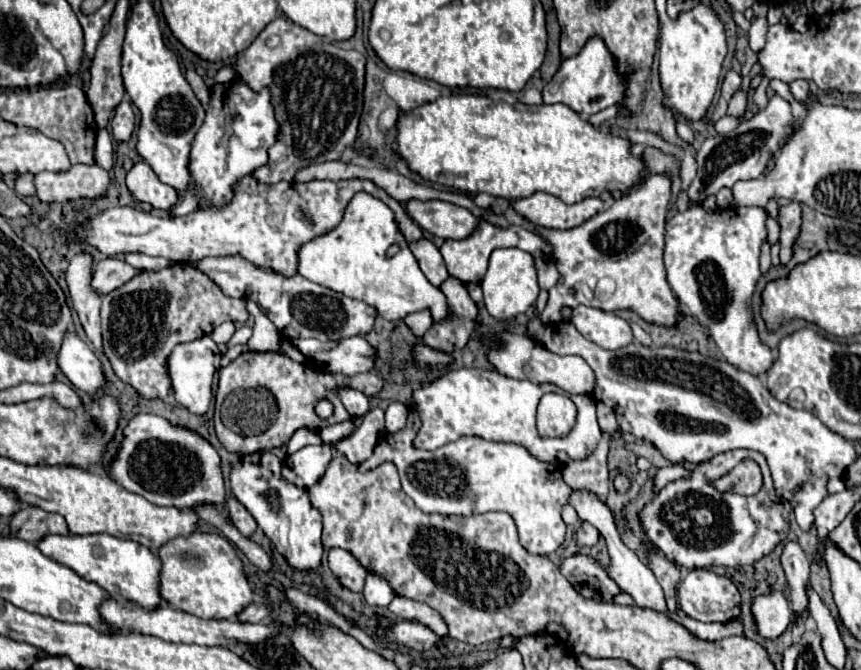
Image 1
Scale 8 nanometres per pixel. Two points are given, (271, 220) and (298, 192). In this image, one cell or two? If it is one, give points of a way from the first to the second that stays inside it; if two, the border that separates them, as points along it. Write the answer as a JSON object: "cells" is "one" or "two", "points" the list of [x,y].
{"cells":"one","points":[[282,205]]}

